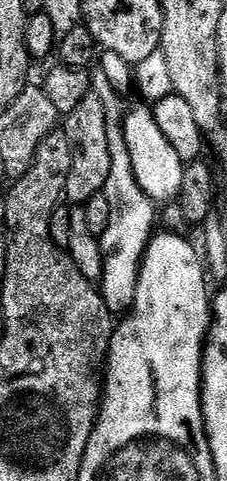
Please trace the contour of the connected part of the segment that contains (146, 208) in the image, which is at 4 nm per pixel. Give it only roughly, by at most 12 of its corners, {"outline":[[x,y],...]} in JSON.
{"outline":[[102,68],[111,153],[102,193],[110,206],[100,236],[100,289],[113,314],[135,304],[155,229],[154,201],[133,174],[123,108]]}

